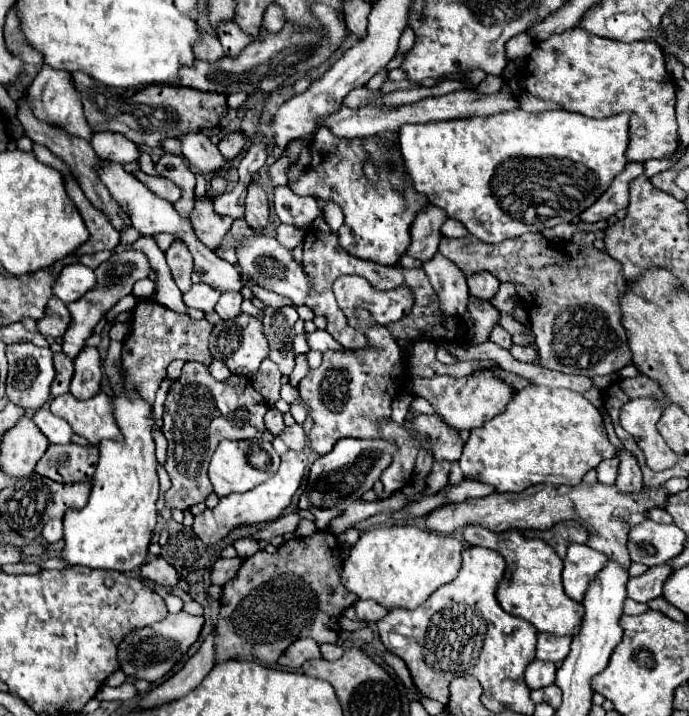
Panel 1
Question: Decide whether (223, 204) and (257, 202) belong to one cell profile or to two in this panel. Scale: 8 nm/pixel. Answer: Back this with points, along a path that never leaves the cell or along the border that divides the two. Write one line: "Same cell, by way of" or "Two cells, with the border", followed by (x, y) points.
Two cells, with the border (243, 219), (243, 217), (245, 216), (245, 199), (247, 196), (247, 187), (249, 186), (249, 183), (252, 182)

